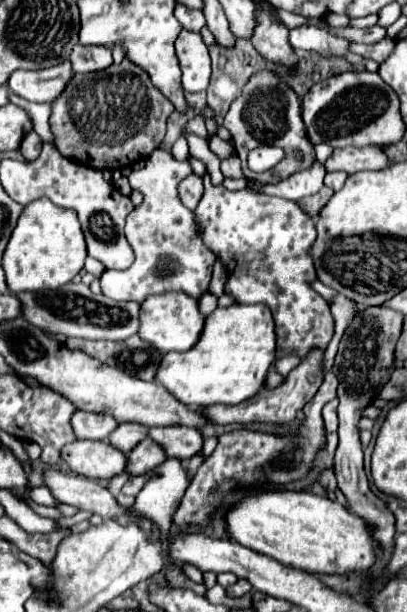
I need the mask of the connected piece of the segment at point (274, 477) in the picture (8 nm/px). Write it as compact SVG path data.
M326 372L322 386L318 388L316 396L306 404L304 414L306 420L300 424L300 430L296 434L290 434L286 438L278 438L272 434L262 432L250 432L250 430L234 430L230 434L224 434L218 438L218 444L214 452L200 464L194 480L190 482L176 514L174 522L180 530L184 530L190 524L206 526L216 510L224 504L224 494L234 490L234 486L252 486L252 484L286 484L294 482L310 470L310 464L316 456L316 452L324 446L324 424L322 424L322 406L336 398L338 378L334 372Z

